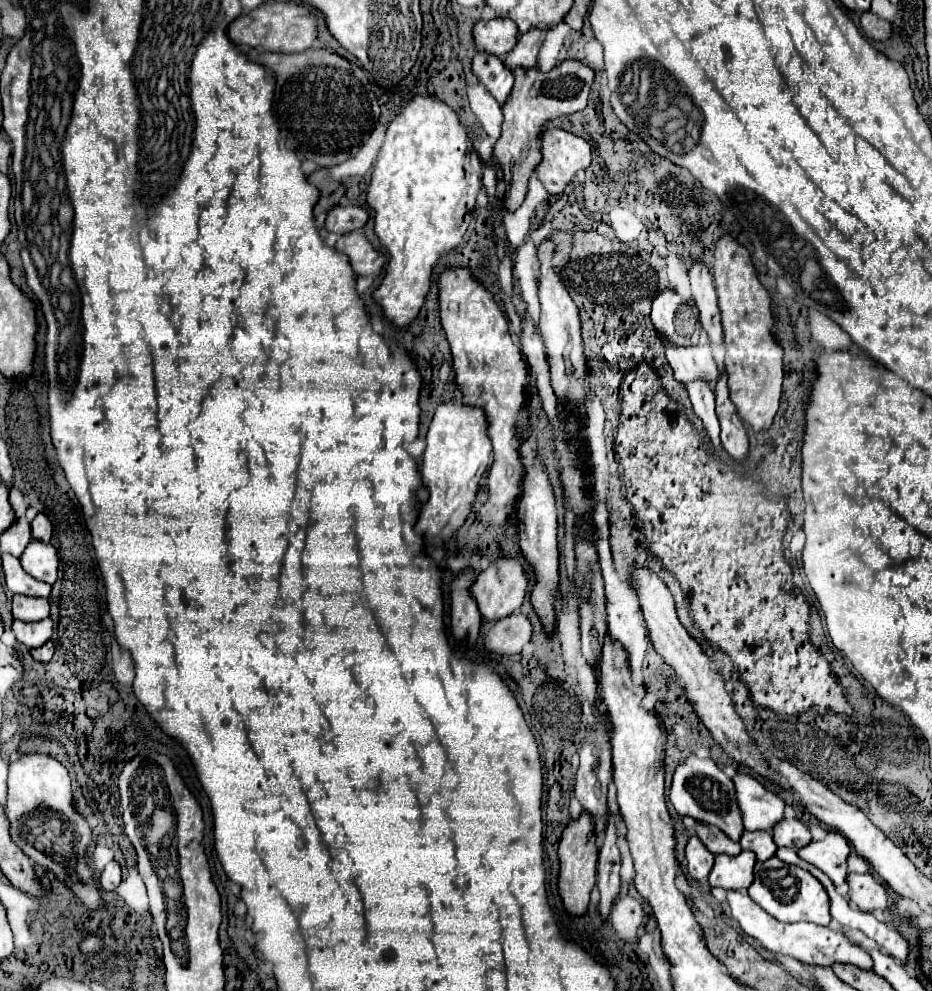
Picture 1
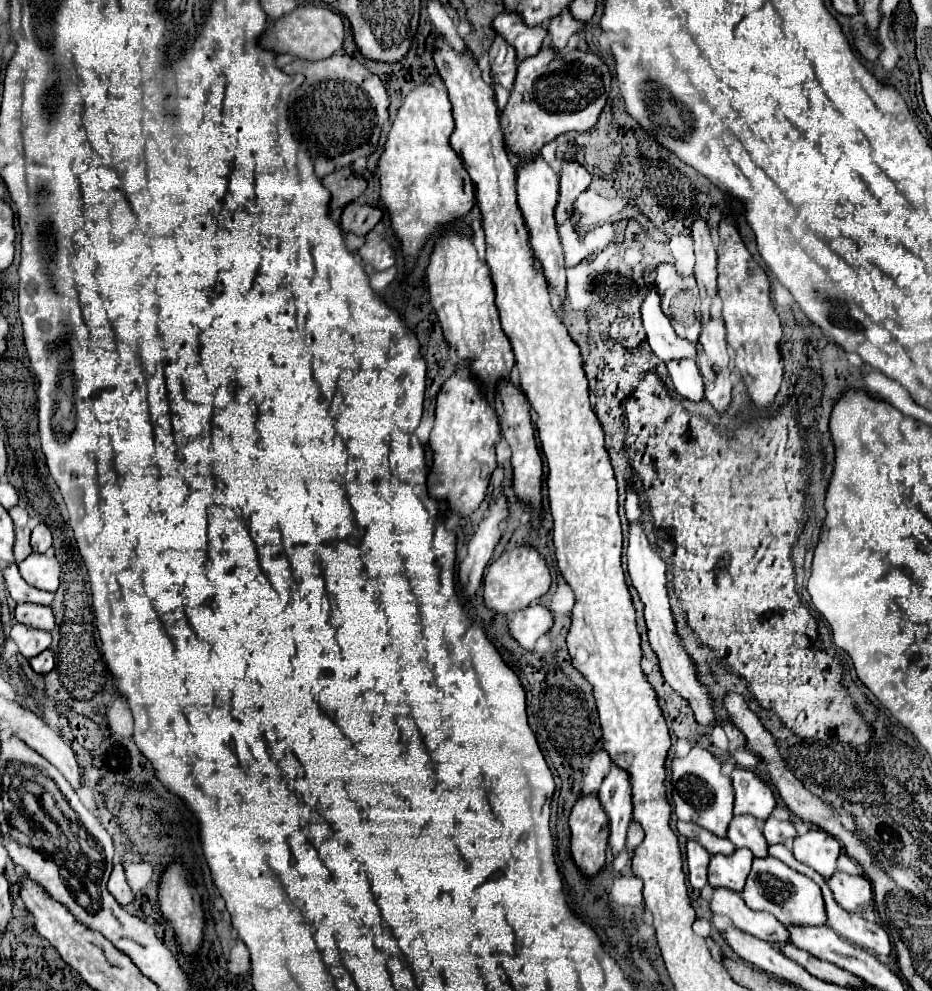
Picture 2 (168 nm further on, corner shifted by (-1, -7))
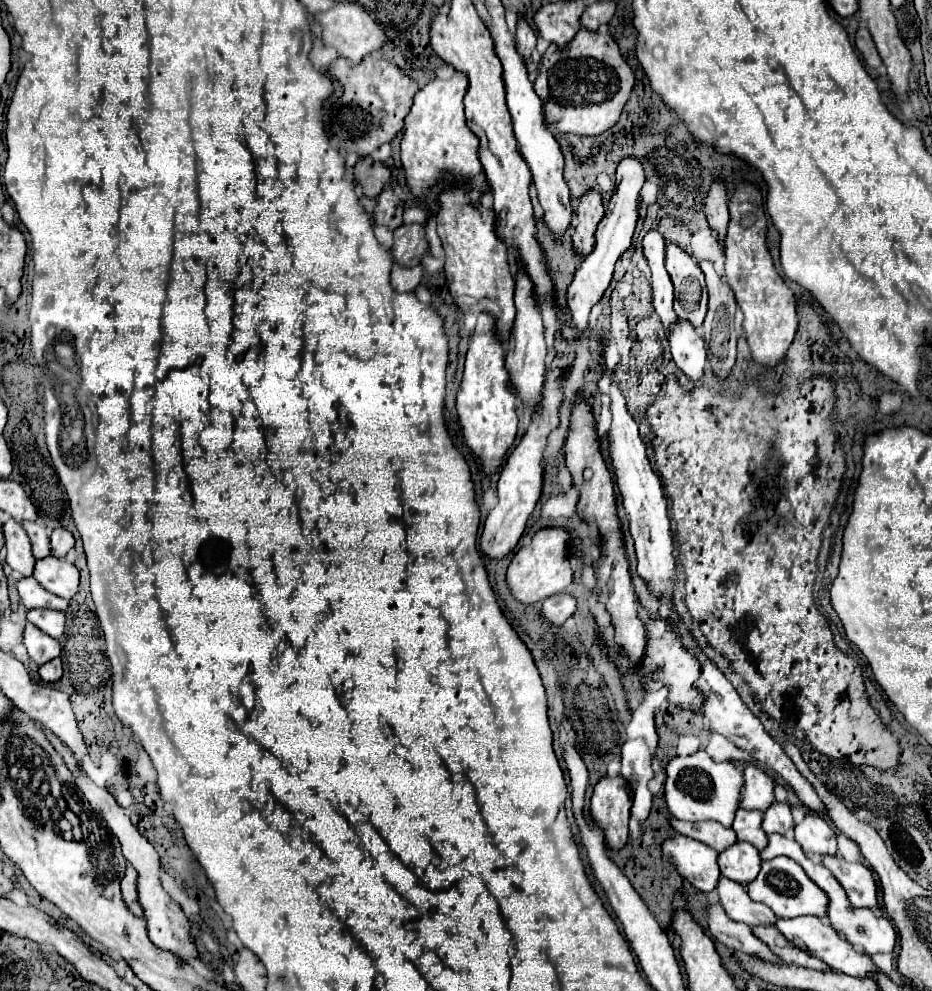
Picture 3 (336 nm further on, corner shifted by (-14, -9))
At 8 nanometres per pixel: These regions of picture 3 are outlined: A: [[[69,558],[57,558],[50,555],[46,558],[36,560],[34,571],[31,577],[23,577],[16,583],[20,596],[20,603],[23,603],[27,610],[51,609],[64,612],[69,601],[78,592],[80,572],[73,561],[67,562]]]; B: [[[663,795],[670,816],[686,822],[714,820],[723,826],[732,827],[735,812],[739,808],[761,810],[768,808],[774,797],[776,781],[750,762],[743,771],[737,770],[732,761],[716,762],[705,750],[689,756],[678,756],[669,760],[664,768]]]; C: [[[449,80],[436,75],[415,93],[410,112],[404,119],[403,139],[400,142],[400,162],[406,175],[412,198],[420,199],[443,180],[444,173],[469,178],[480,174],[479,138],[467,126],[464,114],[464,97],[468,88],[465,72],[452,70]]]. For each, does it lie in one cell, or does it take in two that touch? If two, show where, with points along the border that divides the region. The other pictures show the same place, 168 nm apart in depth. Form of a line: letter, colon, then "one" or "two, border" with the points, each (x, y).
A: two, border (32, 574), (43, 587), (68, 601)
B: two, border (742, 771), (743, 782), (738, 800), (739, 807)
C: one

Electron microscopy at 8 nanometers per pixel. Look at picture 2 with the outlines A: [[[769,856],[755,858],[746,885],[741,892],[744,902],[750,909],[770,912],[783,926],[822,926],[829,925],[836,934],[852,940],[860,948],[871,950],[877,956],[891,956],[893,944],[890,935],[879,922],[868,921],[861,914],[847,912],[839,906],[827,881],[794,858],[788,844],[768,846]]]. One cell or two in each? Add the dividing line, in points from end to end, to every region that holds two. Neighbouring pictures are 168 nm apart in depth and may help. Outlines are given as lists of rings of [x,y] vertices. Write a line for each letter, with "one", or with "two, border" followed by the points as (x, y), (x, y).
A: two, border (769, 856), (780, 859), (814, 882), (824, 902), (827, 924)

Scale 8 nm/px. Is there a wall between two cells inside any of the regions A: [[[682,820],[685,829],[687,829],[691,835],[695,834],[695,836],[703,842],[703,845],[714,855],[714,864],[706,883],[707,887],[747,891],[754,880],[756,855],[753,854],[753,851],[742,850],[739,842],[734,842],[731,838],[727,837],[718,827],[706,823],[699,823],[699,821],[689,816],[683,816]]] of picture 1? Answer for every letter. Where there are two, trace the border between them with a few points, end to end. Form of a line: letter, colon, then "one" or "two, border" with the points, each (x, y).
A: two, border (741, 849), (737, 854), (720, 853), (714, 856)

